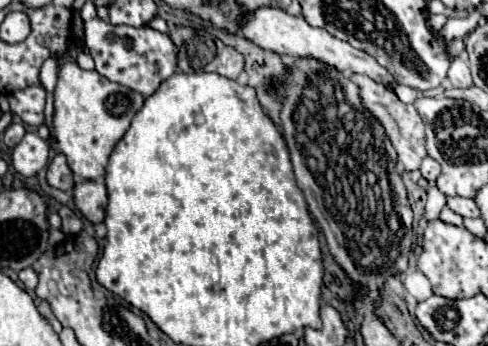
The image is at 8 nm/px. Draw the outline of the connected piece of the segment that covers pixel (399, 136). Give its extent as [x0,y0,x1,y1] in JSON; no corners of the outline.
[350,75,426,173]

